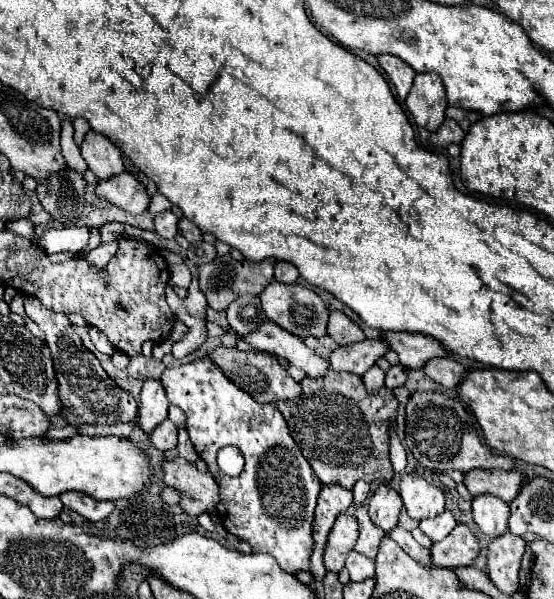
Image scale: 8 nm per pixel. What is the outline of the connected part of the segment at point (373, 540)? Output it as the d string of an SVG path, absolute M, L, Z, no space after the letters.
M361 505L357 509L355 517L359 521L359 531L361 531L361 535L357 539L357 545L355 545L355 551L363 553L363 555L367 555L371 559L375 559L377 549L381 545L381 539L385 537L385 531L379 529L377 525L373 525L373 521L371 521L371 517L367 513L367 505Z

